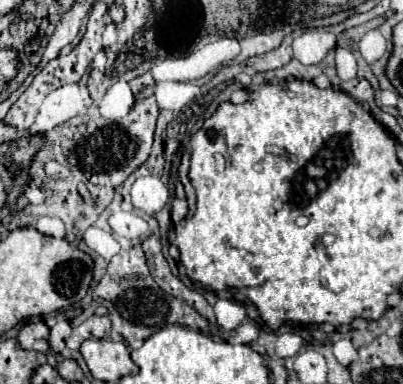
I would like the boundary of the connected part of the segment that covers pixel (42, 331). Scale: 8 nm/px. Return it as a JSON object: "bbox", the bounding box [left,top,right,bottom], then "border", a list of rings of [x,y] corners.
{"bbox":[17,320,49,352],"border":[[[43,320],[39,322],[27,322],[17,336],[19,344],[27,350],[39,350],[47,352],[49,350],[49,328]]]}

